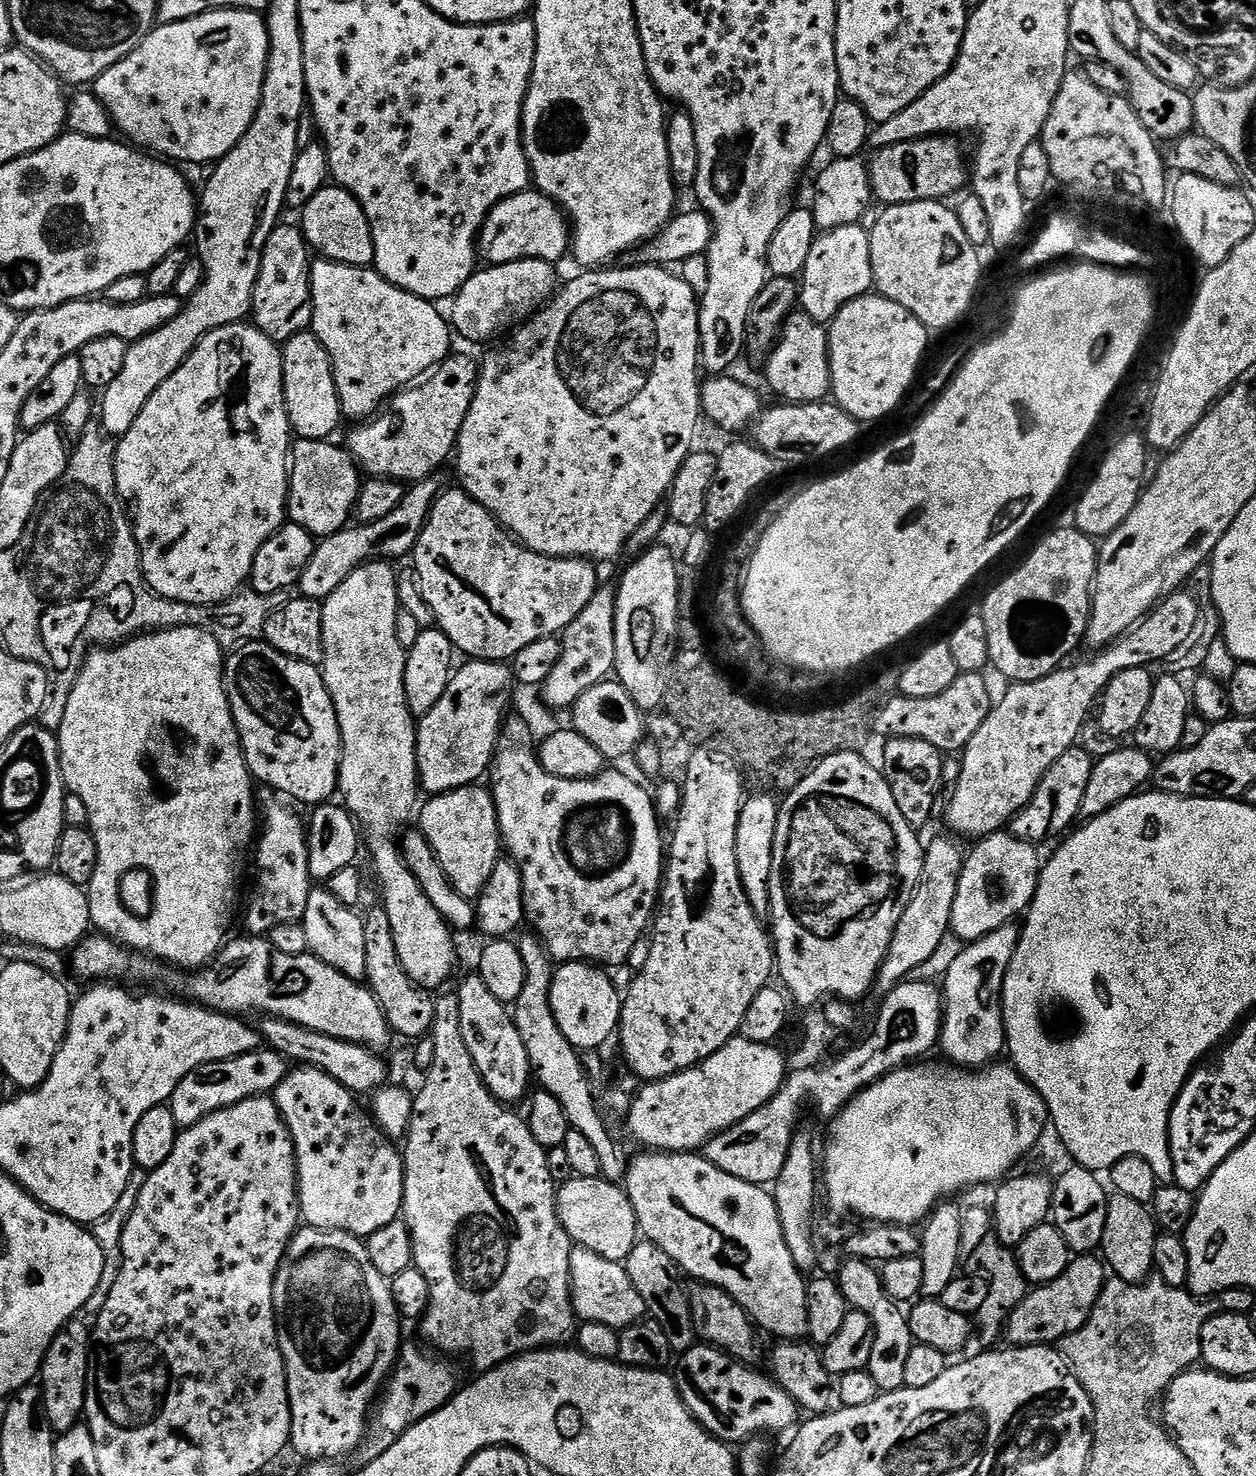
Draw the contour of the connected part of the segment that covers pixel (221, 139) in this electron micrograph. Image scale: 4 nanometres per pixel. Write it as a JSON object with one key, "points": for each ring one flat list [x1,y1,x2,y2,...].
{"points":[[214,10,206,14,198,14,194,18,186,18,182,22,153,27,147,38,130,55,119,60,114,66,110,66,110,70,106,70,95,80,94,91,96,97,103,102,106,110,112,115,115,131,121,132,121,134,119,133,121,137,129,136,129,138,124,138,131,141,137,149,147,150,165,161,179,162,181,165,208,164,207,166,212,166,226,154,230,154,230,150,234,150,234,146,238,146,238,142,242,142,246,130,250,130,250,122,254,122,254,114,258,114,267,65,268,25,265,17,259,12,247,12,246,10]]}

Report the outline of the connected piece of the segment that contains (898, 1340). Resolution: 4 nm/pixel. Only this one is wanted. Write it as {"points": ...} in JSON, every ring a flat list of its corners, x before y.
{"points":[[848,1258,845,1261,838,1268,838,1283,842,1294,855,1311,864,1312,872,1320,876,1333,866,1370,874,1378,874,1382,878,1382,881,1393,893,1392,904,1387,906,1362,914,1343,908,1317,905,1309,900,1309,903,1307,888,1297,884,1283,880,1280,880,1272,872,1269,875,1267,869,1261,859,1258]]}

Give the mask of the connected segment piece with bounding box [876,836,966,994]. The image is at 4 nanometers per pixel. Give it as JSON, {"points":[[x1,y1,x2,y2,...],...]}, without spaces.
{"points":[[940,836,925,847,922,878,895,928,887,957,880,964,876,988,882,994,891,992,897,984,913,975,913,971,924,965,939,950,945,936,949,935,954,898,957,897,957,886,966,859,964,850,958,844,960,842,950,838]]}

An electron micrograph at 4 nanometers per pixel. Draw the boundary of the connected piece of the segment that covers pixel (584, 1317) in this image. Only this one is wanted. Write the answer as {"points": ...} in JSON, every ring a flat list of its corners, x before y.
{"points":[[576,1246,573,1247,570,1258,570,1278,572,1279,572,1309,581,1321,598,1322,617,1330,623,1330,648,1316,646,1302,642,1302,642,1294,634,1290,634,1282,630,1282,628,1272,621,1261,607,1260,602,1258,602,1254,594,1254,594,1250]]}

